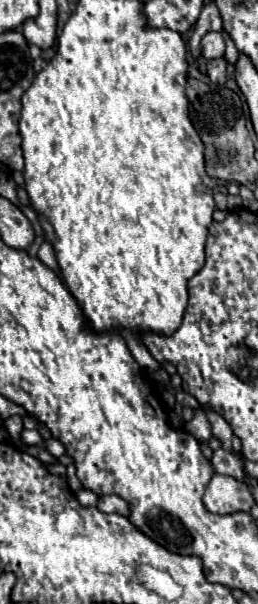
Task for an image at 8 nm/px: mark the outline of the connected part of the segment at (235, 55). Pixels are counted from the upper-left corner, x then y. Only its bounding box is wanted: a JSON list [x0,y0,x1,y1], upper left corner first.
[222,32,240,66]

